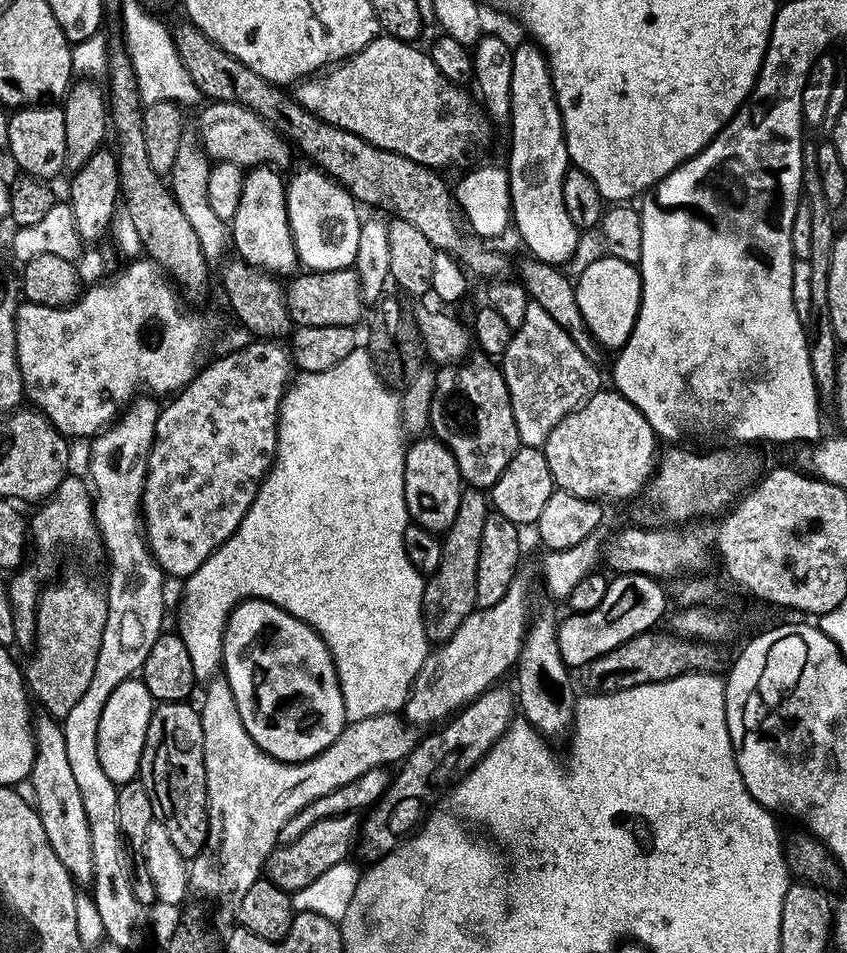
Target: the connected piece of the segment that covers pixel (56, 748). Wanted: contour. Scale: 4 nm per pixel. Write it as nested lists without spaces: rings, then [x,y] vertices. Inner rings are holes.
[[[40,714],[32,724],[32,741],[36,743],[36,753],[30,775],[31,799],[46,830],[46,838],[50,838],[54,854],[58,854],[66,870],[71,872],[73,881],[91,881],[90,830],[86,822],[86,812],[82,810],[82,796],[78,794],[78,785],[74,783],[74,773],[70,771],[70,761],[66,758],[63,727],[53,717]]]

